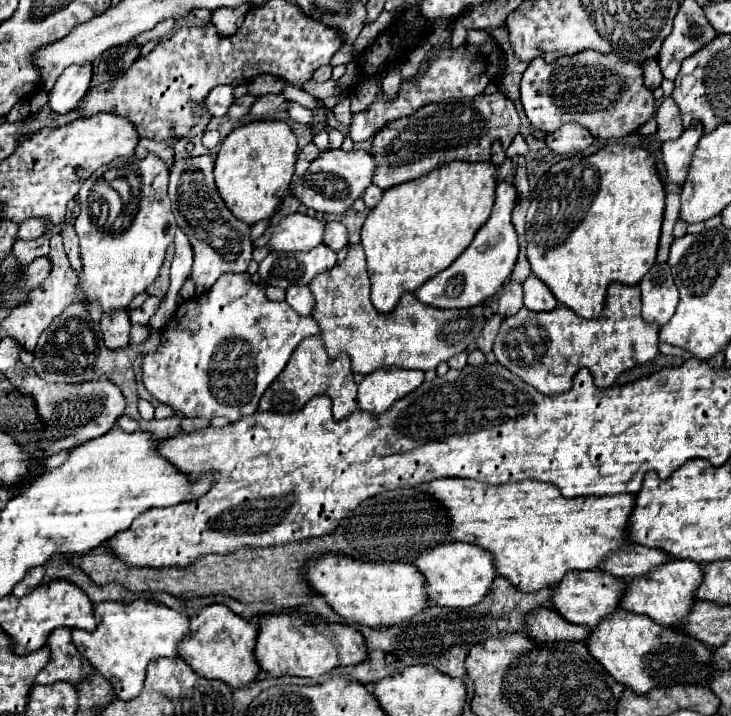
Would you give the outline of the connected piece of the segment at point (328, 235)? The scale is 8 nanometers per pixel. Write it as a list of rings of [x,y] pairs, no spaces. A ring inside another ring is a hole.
[[[327,222],[323,244],[327,244],[333,252],[339,252],[343,246],[347,246],[347,228],[341,222]]]

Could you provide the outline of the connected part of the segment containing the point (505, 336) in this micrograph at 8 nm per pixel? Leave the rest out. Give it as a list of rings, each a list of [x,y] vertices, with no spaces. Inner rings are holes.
[[[615,282],[607,288],[603,312],[597,318],[581,318],[563,304],[551,312],[521,308],[517,314],[503,320],[493,344],[493,354],[499,364],[535,386],[541,394],[571,390],[573,376],[581,366],[593,374],[597,388],[609,388],[621,372],[657,356],[657,332],[657,324],[647,324],[641,318],[639,286]]]

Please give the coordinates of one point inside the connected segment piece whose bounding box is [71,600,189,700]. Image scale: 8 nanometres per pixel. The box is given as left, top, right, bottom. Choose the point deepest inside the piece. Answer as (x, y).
(128, 636)

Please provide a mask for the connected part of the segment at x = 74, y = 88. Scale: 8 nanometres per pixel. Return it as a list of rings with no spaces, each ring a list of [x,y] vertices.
[[[69,66],[57,78],[57,84],[49,92],[49,106],[57,114],[71,112],[85,96],[91,82],[91,66]]]

